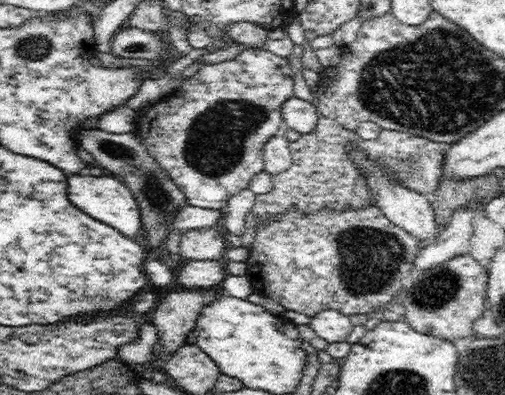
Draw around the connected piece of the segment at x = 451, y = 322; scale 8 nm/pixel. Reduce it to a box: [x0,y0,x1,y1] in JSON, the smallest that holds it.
[403,254,488,341]

